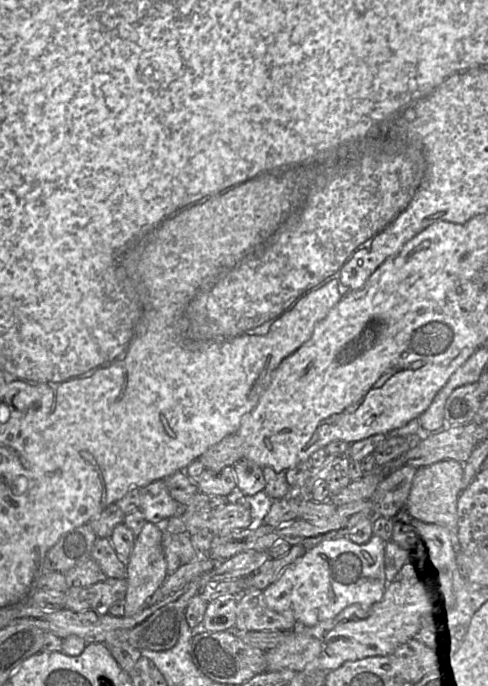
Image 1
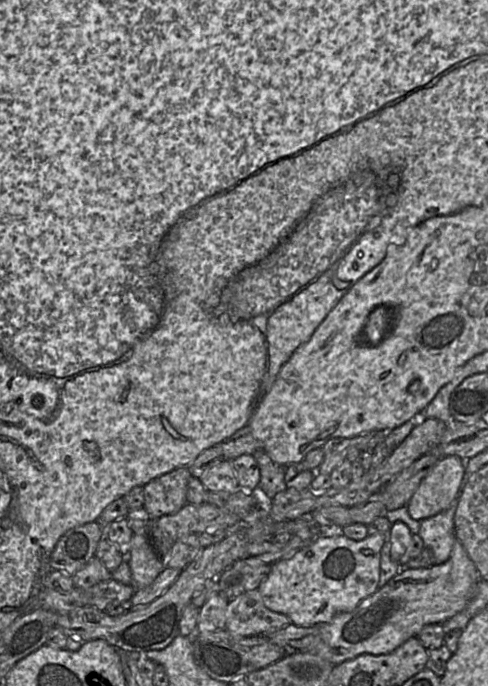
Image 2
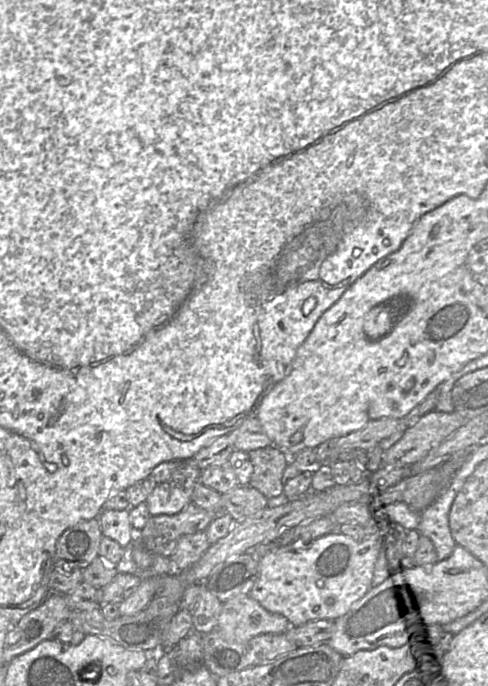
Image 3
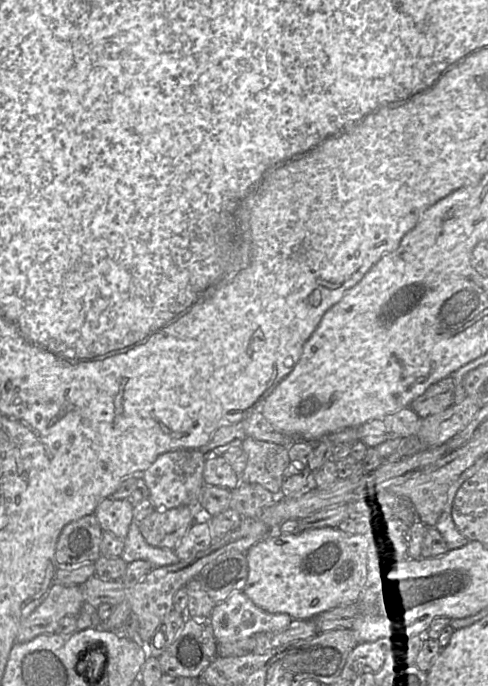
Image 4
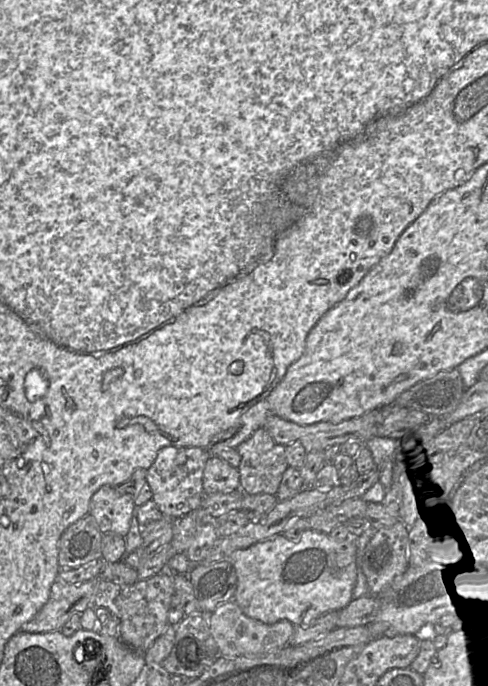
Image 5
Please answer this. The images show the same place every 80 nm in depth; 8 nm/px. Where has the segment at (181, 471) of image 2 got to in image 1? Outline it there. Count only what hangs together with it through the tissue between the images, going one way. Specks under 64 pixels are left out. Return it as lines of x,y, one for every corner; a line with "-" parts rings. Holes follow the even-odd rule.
163,479
154,481
139,489
140,511
147,522
163,525
167,519
179,513
183,504
175,501

